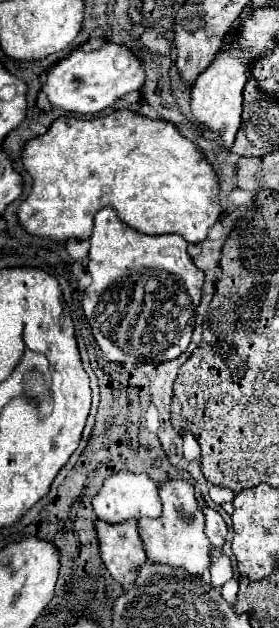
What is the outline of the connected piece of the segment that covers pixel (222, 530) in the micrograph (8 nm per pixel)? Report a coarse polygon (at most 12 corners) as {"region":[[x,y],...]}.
{"region":[[204,508],[206,536],[220,550],[228,534],[224,518],[214,508]]}

